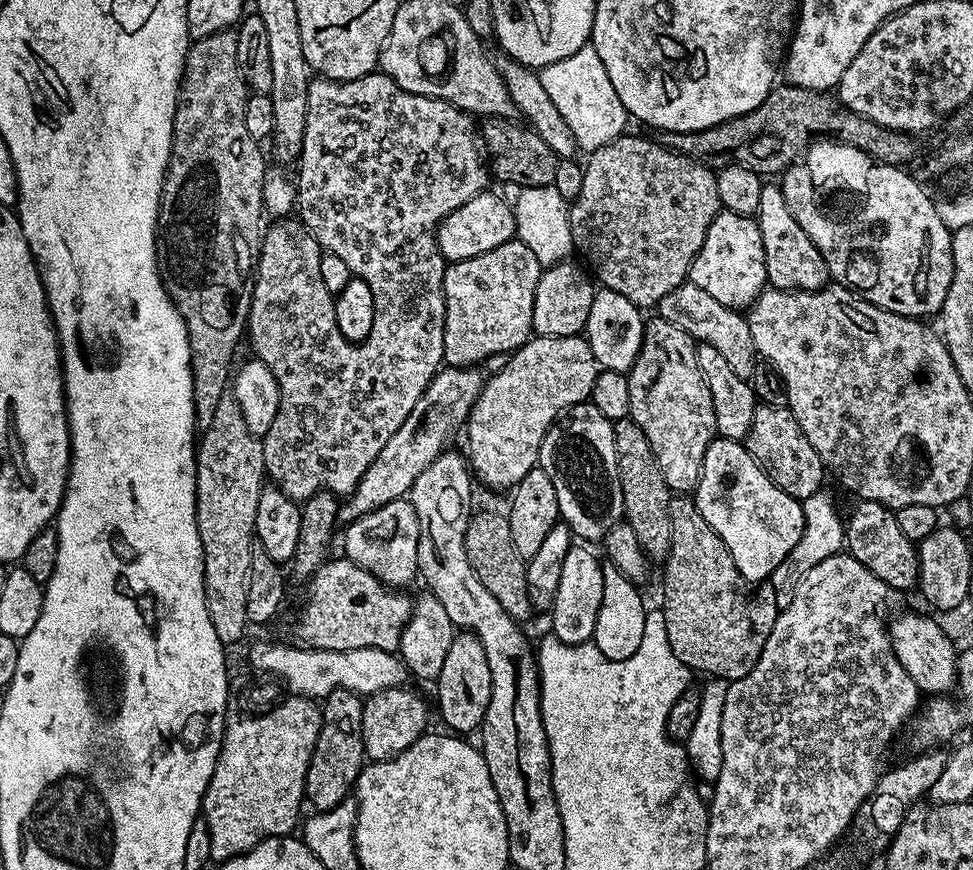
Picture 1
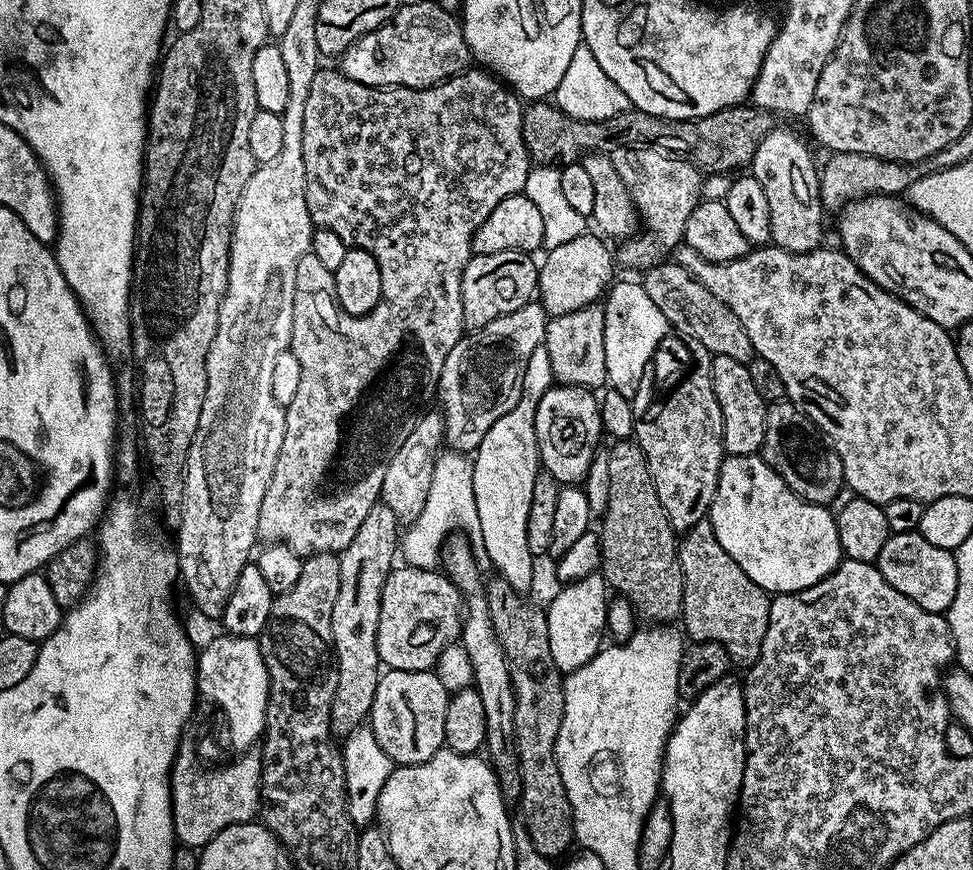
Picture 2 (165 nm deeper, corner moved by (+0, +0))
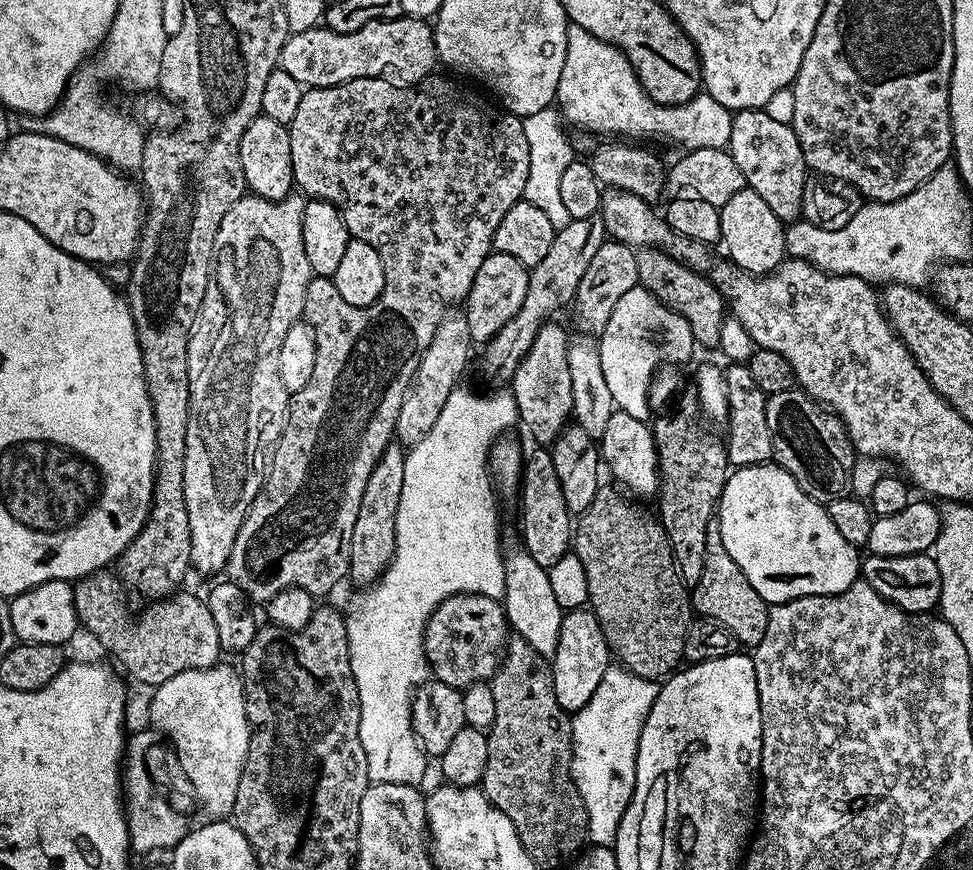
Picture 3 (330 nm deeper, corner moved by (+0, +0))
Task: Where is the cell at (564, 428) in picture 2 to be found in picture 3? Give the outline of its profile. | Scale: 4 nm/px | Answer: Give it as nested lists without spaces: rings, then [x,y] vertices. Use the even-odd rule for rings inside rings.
[[[557,322],[543,324],[538,330],[538,338],[526,350],[526,358],[518,366],[510,381],[510,391],[516,400],[516,415],[521,425],[528,424],[528,432],[535,443],[550,446],[558,438],[563,428],[572,420],[574,389],[570,387],[570,362],[568,346],[570,336]]]

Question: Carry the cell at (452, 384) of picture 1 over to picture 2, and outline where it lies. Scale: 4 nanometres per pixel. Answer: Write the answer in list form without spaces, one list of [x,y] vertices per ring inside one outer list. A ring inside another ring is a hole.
[[[530,302],[502,318],[494,318],[494,322],[486,322],[486,326],[473,328],[461,336],[459,342],[446,354],[446,362],[442,362],[442,374],[438,391],[444,403],[444,440],[449,449],[465,454],[475,453],[486,432],[498,418],[512,410],[522,392],[522,378],[526,364],[534,348],[544,342],[544,331],[548,328],[549,315],[539,302]]]

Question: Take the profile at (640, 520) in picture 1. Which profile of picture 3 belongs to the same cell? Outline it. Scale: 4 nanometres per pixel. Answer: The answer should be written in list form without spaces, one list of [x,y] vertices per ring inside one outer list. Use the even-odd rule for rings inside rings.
[[[601,486],[598,494],[594,494],[594,502],[590,502],[590,506],[575,517],[571,551],[576,553],[578,562],[582,562],[586,570],[588,604],[598,620],[598,626],[602,628],[609,653],[615,659],[617,656],[620,659],[617,661],[628,671],[647,680],[659,681],[675,673],[684,660],[686,634],[694,619],[690,592],[678,578],[672,547],[659,519],[653,513],[651,516],[635,508],[631,499],[624,500],[623,491],[612,488]]]

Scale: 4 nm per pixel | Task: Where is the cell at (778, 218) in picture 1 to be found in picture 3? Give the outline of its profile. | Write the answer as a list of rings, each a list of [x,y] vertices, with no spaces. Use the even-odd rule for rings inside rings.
[[[754,108],[735,113],[727,151],[731,152],[734,162],[738,162],[745,185],[752,188],[754,194],[759,194],[766,206],[770,206],[770,210],[774,210],[774,214],[778,214],[778,218],[787,226],[801,219],[802,194],[810,178],[810,169],[791,123],[784,121],[783,124],[770,113]]]

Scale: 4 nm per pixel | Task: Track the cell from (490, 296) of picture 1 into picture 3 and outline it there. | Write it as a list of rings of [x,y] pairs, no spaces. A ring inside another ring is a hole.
[[[491,251],[478,266],[478,274],[474,274],[474,282],[470,286],[466,297],[468,309],[463,309],[462,315],[466,318],[470,338],[480,346],[494,339],[498,330],[522,310],[522,298],[526,298],[526,286],[528,285],[529,269],[518,258],[510,254]]]

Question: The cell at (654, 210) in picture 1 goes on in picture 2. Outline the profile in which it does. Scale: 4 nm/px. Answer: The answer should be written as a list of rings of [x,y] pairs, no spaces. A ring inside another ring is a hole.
[[[655,146],[619,148],[610,155],[614,162],[614,170],[618,170],[618,178],[622,178],[623,185],[630,192],[630,198],[636,207],[636,215],[643,228],[639,234],[619,245],[619,263],[621,265],[624,263],[628,268],[640,268],[639,270],[663,264],[677,248],[681,247],[686,221],[690,219],[690,210],[694,210],[694,206],[702,199],[700,195],[702,173],[690,162],[662,152]]]

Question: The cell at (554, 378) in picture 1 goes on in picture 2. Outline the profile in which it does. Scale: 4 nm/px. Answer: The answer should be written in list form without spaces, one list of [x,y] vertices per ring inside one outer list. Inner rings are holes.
[[[597,302],[570,314],[551,317],[544,331],[543,344],[549,351],[553,374],[559,383],[593,390],[603,389],[608,384],[603,303]]]

